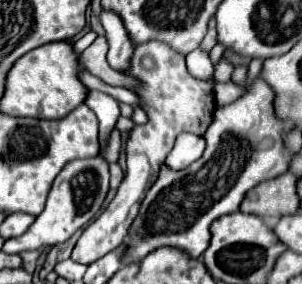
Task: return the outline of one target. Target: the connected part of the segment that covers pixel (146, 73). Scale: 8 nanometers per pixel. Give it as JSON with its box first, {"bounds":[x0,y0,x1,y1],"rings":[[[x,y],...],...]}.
{"bounds":[71,42,215,264],"rings":[[[147,42],[141,46],[135,46],[135,52],[131,56],[131,76],[139,78],[143,82],[143,88],[137,90],[137,94],[143,100],[143,110],[149,114],[149,122],[145,126],[135,126],[127,140],[127,174],[115,194],[115,198],[109,202],[109,206],[101,212],[101,216],[91,222],[81,238],[77,240],[71,260],[79,264],[93,264],[95,260],[103,258],[107,252],[121,246],[127,228],[131,226],[133,218],[137,216],[141,198],[151,188],[151,184],[157,180],[159,166],[173,148],[173,142],[177,134],[181,132],[193,132],[193,134],[205,134],[207,126],[213,120],[215,112],[215,98],[213,98],[213,86],[215,82],[203,82],[187,74],[185,58],[183,54],[171,50],[167,44],[161,42]]]}

